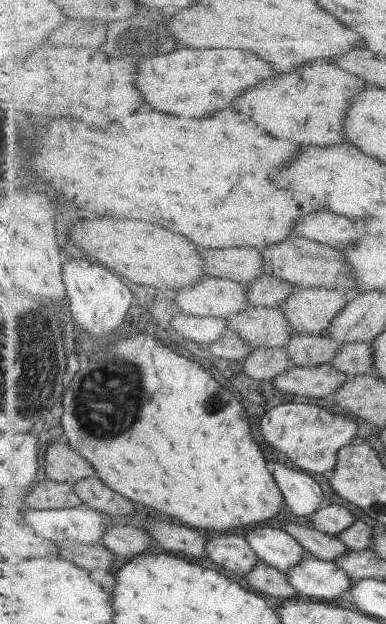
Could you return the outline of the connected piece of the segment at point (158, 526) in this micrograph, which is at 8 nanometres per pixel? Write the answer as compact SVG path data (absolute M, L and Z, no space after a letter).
M149 516L143 527L166 552L188 556L191 560L207 556L208 539L199 529Z

